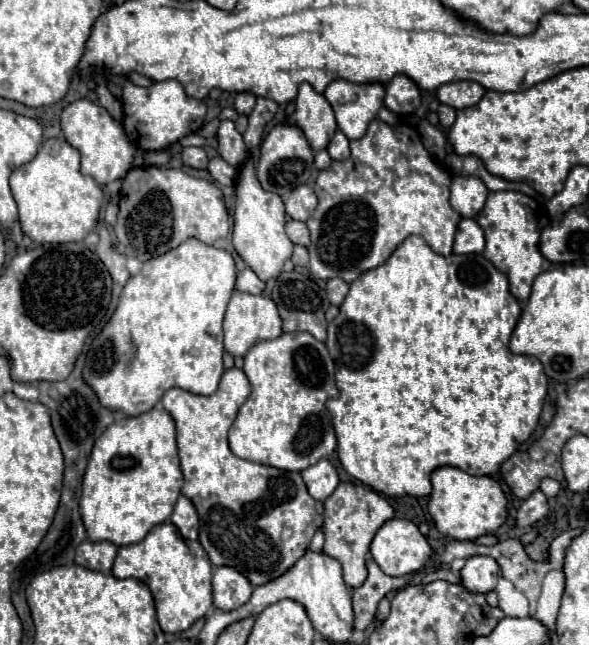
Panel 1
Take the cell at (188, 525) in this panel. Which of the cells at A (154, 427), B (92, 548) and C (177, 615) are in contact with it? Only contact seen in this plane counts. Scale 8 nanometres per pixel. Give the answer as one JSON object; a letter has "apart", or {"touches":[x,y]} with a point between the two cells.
{"A":{"touches":[174,507]},"B":"apart","C":{"touches":[180,533]}}

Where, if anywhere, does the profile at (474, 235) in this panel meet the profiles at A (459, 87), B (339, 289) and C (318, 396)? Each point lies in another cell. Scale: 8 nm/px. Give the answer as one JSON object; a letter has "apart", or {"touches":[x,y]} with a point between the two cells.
{"A":"apart","B":"apart","C":"apart"}

